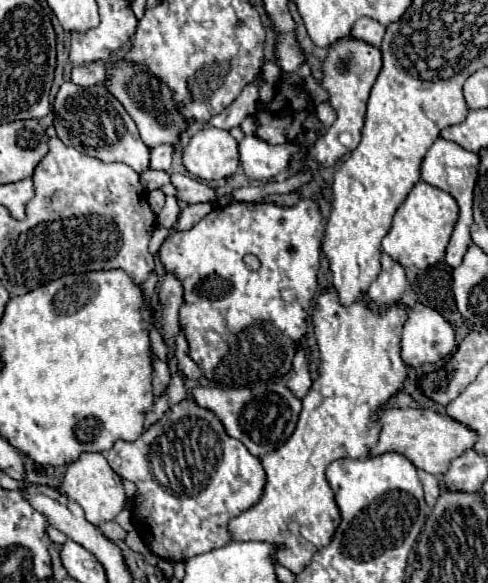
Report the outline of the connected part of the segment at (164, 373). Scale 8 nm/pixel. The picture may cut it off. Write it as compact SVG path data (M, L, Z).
M155 358L153 360L153 394L161 396L165 392L165 388L167 388L167 384L169 384L169 380L171 380L169 366Z

